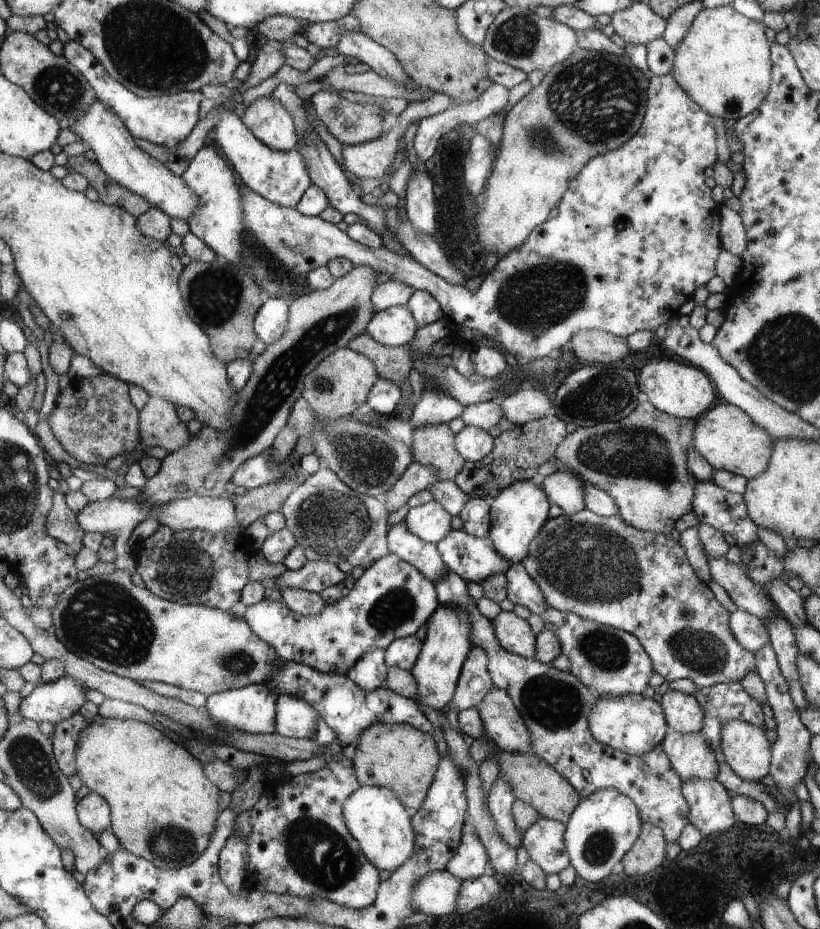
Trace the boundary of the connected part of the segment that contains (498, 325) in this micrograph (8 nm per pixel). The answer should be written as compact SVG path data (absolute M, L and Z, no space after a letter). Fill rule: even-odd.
M651 74L650 82L649 82L649 93L646 94L648 96L649 102L646 105L646 120L642 121L642 126L640 126L640 130L634 134L632 138L624 146L620 146L618 150L613 150L612 152L607 152L606 154L601 155L600 157L594 157L592 161L589 162L588 165L585 166L584 169L581 170L581 174L578 174L578 177L573 178L572 181L569 182L569 188L566 190L566 193L561 198L560 204L557 205L558 208L558 216L552 218L549 221L543 222L541 225L538 225L536 229L533 230L532 233L529 234L529 238L527 239L522 246L518 246L518 249L515 249L513 252L508 252L506 256L503 256L500 261L496 264L496 266L492 269L491 272L488 272L488 275L484 279L484 281L480 284L480 288L476 290L476 292L470 292L468 288L460 284L452 284L452 282L448 282L448 280L444 280L444 278L430 272L425 266L422 266L414 257L410 256L401 256L398 255L386 247L382 246L378 248L378 250L372 250L368 248L368 246L362 246L362 244L358 244L358 242L354 242L353 238L350 238L349 234L346 234L346 231L343 229L343 225L334 225L330 222L324 221L320 219L319 216L311 217L300 214L298 210L294 210L292 207L283 207L277 205L276 203L270 202L262 196L258 196L256 192L252 192L249 188L242 185L238 180L240 185L240 191L242 192L242 222L245 223L246 226L246 235L249 238L249 243L254 245L255 248L260 250L260 254L264 254L264 258L268 260L268 266L270 266L270 270L274 270L274 272L284 272L284 274L292 274L292 276L304 276L308 275L314 269L317 269L320 266L324 266L328 264L328 262L332 261L334 258L346 258L353 262L354 265L358 266L360 264L366 264L366 266L370 266L370 268L374 268L376 272L382 272L382 274L388 274L391 280L398 280L398 282L402 282L402 284L408 284L416 291L426 291L429 292L436 300L438 300L438 304L440 304L442 311L445 313L445 318L448 318L453 326L460 326L466 328L466 330L478 330L481 334L484 334L488 339L492 339L499 345L499 349L506 354L507 357L511 360L515 360L517 363L530 362L530 360L534 360L534 358L540 359L548 356L553 356L557 353L562 346L568 346L570 340L574 337L574 334L578 333L578 330L602 330L609 332L610 334L614 334L614 336L627 338L636 330L649 330L650 332L656 332L659 326L662 324L666 324L668 321L672 320L672 316L679 312L678 308L686 302L686 300L692 299L692 294L696 292L696 288L700 288L700 286L704 286L714 274L714 264L717 264L718 254L722 252L722 248L720 248L720 232L718 232L718 228L720 228L720 212L718 212L718 204L712 200L712 196L710 196L710 188L704 184L704 170L708 168L708 166L712 166L716 162L716 132L714 132L714 126L712 126L712 118L710 118L710 113L704 112L704 108L700 106L697 102L694 102L692 98L689 97L689 94L686 94L685 89L677 82L677 79L673 77L672 74L666 74L664 76L658 76Z

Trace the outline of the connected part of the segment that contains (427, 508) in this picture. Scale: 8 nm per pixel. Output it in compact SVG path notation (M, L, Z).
M432 500L425 505L410 508L404 522L410 526L410 532L424 542L438 544L454 530L451 519L449 511L441 503Z

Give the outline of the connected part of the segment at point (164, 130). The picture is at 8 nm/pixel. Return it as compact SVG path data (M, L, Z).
M70 39L70 42L64 44L62 55L88 80L97 99L102 104L106 104L114 114L118 114L118 118L122 119L122 124L128 128L135 139L147 140L156 146L164 146L164 148L174 148L181 144L180 140L186 140L190 132L193 132L192 128L198 124L200 102L204 100L204 95L200 90L183 90L178 94L142 97L134 94L133 91L128 90L117 79L114 79L102 66L102 63L98 62L93 51L86 50L82 43Z

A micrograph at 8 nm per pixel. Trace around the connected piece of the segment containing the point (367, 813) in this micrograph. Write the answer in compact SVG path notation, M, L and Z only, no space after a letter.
M366 785L350 794L350 797L346 798L345 806L342 806L342 814L345 815L350 834L357 839L366 858L378 870L388 870L392 873L414 852L417 834L402 803L390 788Z

